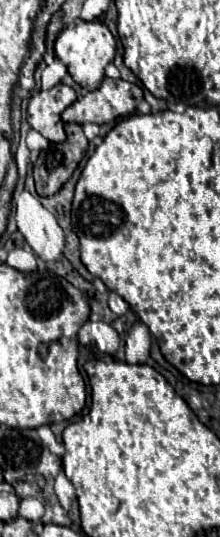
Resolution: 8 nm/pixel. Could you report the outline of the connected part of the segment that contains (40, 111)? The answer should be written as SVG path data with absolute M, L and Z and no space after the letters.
M56 85L48 91L40 91L36 95L32 95L30 103L28 103L28 123L32 129L36 129L38 133L42 133L48 141L54 141L54 143L62 143L66 139L66 133L64 133L64 123L60 119L62 111L72 105L76 101L76 91L68 85Z

